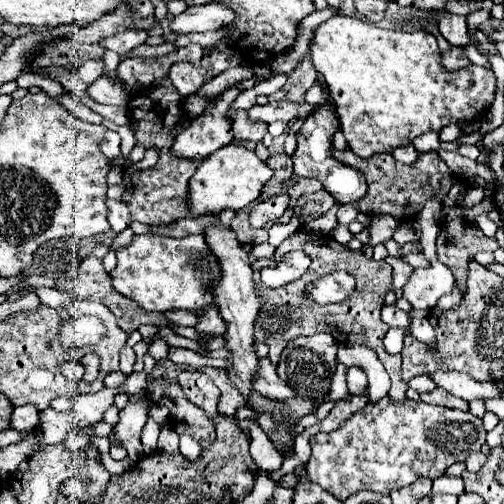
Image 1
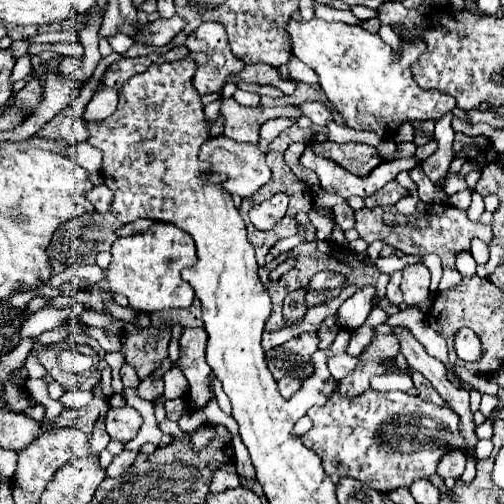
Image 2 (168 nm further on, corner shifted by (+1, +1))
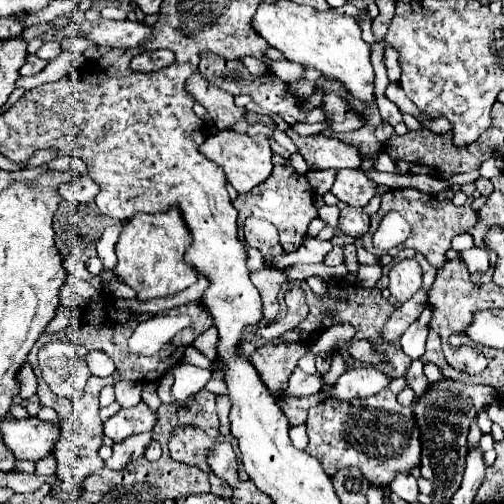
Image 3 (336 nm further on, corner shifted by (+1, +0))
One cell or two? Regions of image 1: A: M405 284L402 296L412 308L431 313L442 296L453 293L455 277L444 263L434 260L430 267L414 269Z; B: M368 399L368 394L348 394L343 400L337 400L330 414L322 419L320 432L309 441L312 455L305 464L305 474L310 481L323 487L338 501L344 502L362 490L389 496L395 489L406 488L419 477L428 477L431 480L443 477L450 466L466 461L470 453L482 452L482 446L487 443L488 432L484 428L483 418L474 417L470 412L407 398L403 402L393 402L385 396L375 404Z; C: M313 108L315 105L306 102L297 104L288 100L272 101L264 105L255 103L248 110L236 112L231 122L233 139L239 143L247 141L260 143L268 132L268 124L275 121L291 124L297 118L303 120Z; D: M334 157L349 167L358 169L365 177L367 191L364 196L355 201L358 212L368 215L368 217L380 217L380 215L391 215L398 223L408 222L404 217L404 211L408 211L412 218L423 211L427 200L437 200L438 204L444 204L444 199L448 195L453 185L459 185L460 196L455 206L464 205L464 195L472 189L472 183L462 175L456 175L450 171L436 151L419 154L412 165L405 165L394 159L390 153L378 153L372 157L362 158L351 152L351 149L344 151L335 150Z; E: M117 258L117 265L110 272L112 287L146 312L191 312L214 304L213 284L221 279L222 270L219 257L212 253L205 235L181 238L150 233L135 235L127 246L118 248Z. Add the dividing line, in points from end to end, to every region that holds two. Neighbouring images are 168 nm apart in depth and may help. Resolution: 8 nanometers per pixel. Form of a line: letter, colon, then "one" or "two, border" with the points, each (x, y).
A: one
B: two, border (368, 401), (336, 430), (320, 432)
C: two, border (245, 110), (244, 112), (252, 120), (260, 120), (267, 124)
D: one
E: one

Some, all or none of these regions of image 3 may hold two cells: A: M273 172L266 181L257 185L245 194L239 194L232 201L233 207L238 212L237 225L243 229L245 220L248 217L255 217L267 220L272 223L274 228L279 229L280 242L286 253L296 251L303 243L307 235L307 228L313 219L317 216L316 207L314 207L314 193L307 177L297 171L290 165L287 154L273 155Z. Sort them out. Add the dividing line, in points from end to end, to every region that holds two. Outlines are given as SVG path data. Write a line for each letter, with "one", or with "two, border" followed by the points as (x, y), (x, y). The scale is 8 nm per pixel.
A: one

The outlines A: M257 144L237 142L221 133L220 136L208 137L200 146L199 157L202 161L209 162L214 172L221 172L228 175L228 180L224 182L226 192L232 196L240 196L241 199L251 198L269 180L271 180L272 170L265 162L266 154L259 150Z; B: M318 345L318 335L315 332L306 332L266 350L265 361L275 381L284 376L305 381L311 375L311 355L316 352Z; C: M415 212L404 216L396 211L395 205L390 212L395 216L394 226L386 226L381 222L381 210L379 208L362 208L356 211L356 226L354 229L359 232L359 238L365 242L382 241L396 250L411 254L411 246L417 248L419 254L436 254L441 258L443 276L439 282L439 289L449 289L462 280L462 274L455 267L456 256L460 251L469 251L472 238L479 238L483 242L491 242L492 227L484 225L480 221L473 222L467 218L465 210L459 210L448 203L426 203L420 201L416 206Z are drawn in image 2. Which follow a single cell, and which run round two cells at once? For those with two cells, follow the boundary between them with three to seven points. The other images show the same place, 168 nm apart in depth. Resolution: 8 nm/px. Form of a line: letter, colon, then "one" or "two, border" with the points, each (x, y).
A: one
B: one
C: one

